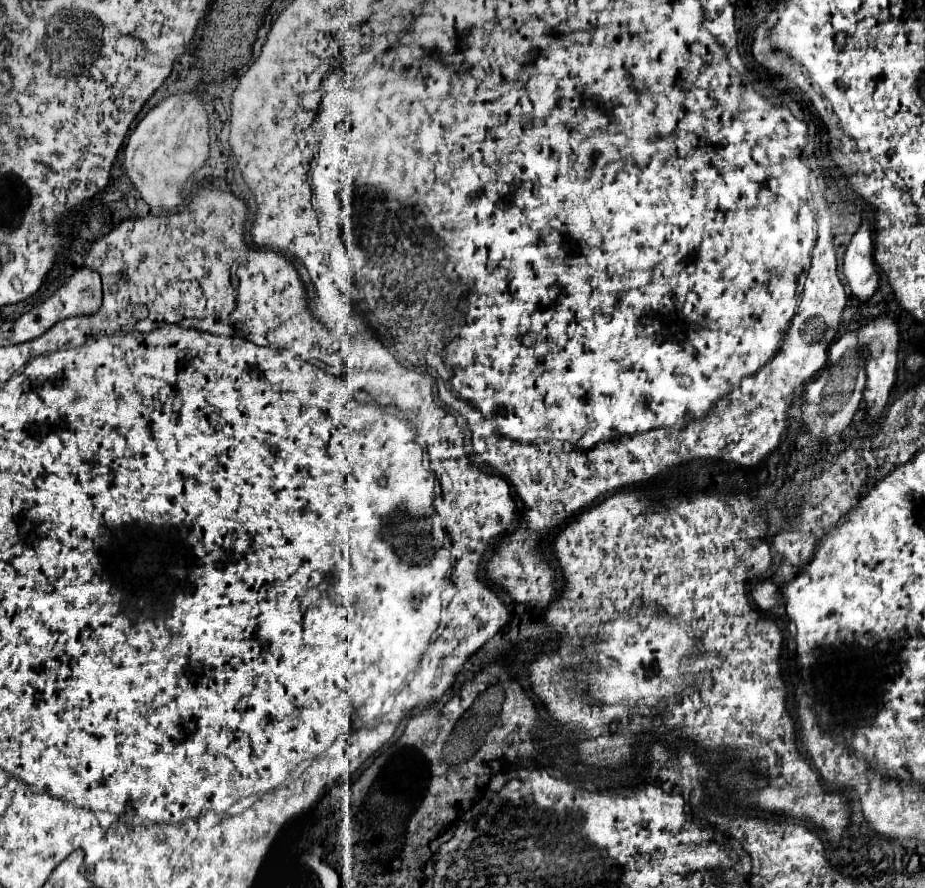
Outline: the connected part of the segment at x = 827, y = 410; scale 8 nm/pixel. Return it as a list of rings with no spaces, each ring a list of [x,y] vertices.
[[[846,331],[838,341],[830,345],[826,367],[820,371],[816,379],[812,379],[806,385],[806,391],[802,395],[802,399],[806,401],[806,407],[802,407],[802,417],[808,433],[816,435],[818,439],[826,439],[850,425],[862,401],[862,391],[866,383],[864,367],[866,367],[866,355],[858,343],[858,337],[854,331]]]

